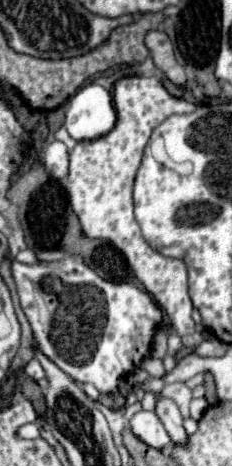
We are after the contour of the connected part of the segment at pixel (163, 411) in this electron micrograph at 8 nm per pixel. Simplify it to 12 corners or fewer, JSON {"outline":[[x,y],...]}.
{"outline":[[155,393],[155,413],[173,443],[187,443],[177,405]]}

